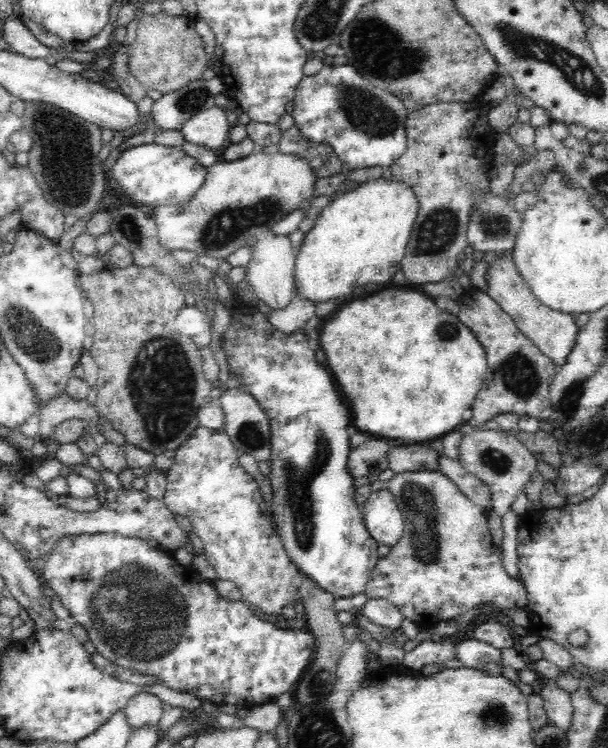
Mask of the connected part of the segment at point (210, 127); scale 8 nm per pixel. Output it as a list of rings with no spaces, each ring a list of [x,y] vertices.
[[[211,106],[195,114],[182,126],[180,132],[192,144],[204,146],[216,154],[224,150],[231,126],[224,107]]]

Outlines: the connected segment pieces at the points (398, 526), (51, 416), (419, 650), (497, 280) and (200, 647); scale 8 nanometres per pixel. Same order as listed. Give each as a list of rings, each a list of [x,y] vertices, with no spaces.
[[[385,487],[372,491],[362,509],[368,532],[378,544],[386,544],[390,548],[401,539],[405,520],[390,489]]]
[[[66,390],[54,395],[43,407],[39,408],[40,418],[39,440],[49,441],[56,426],[66,420],[78,418],[93,423],[101,430],[99,412],[87,399],[74,399]]]
[[[451,638],[444,642],[434,642],[427,639],[412,650],[406,651],[400,668],[409,673],[420,673],[426,666],[431,664],[443,665],[445,669],[458,669],[462,663],[458,661],[457,643]]]
[[[511,254],[497,256],[488,267],[487,293],[495,299],[506,314],[511,315],[518,329],[526,335],[546,356],[550,357],[558,367],[566,364],[568,354],[575,348],[579,327],[574,323],[572,314],[552,310],[541,303],[533,294],[519,274]]]
[[[112,532],[61,535],[44,559],[45,567],[41,572],[43,578],[49,582],[56,596],[61,599],[64,608],[71,612],[70,616],[88,631],[89,640],[94,643],[100,655],[138,674],[158,675],[163,681],[159,684],[170,689],[192,693],[198,699],[210,702],[214,706],[223,706],[228,710],[235,708],[246,710],[275,701],[280,694],[293,689],[296,680],[306,671],[316,653],[316,640],[310,632],[277,628],[256,615],[243,600],[232,601],[222,597],[215,583],[204,580],[193,569],[181,566],[170,551],[166,551],[163,547],[150,547],[148,541],[140,538],[124,537],[120,533]]]

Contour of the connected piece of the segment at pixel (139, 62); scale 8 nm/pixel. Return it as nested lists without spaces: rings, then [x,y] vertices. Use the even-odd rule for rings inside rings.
[[[164,10],[154,15],[138,13],[136,37],[128,46],[128,68],[146,90],[166,94],[202,76],[209,59],[202,37],[194,29],[195,21],[192,16],[172,16]]]

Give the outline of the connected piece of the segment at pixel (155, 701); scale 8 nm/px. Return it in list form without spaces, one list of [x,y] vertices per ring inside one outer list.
[[[150,692],[136,694],[124,708],[132,731],[143,726],[158,725],[165,703]]]

